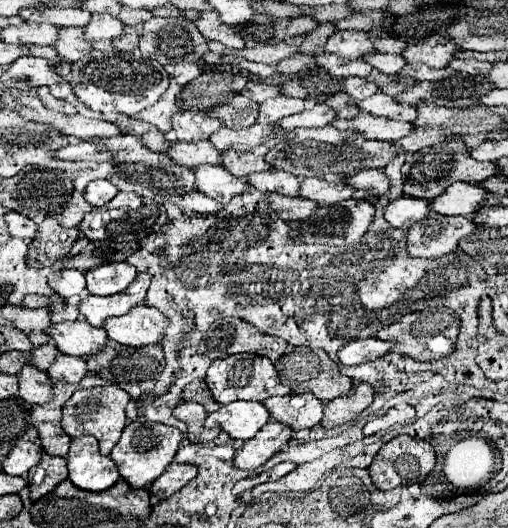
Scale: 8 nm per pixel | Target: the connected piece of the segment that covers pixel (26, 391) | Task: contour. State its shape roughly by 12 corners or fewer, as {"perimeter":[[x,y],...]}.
{"perimeter":[[23,366],[19,398],[45,404],[53,398],[51,380],[33,366]]}

